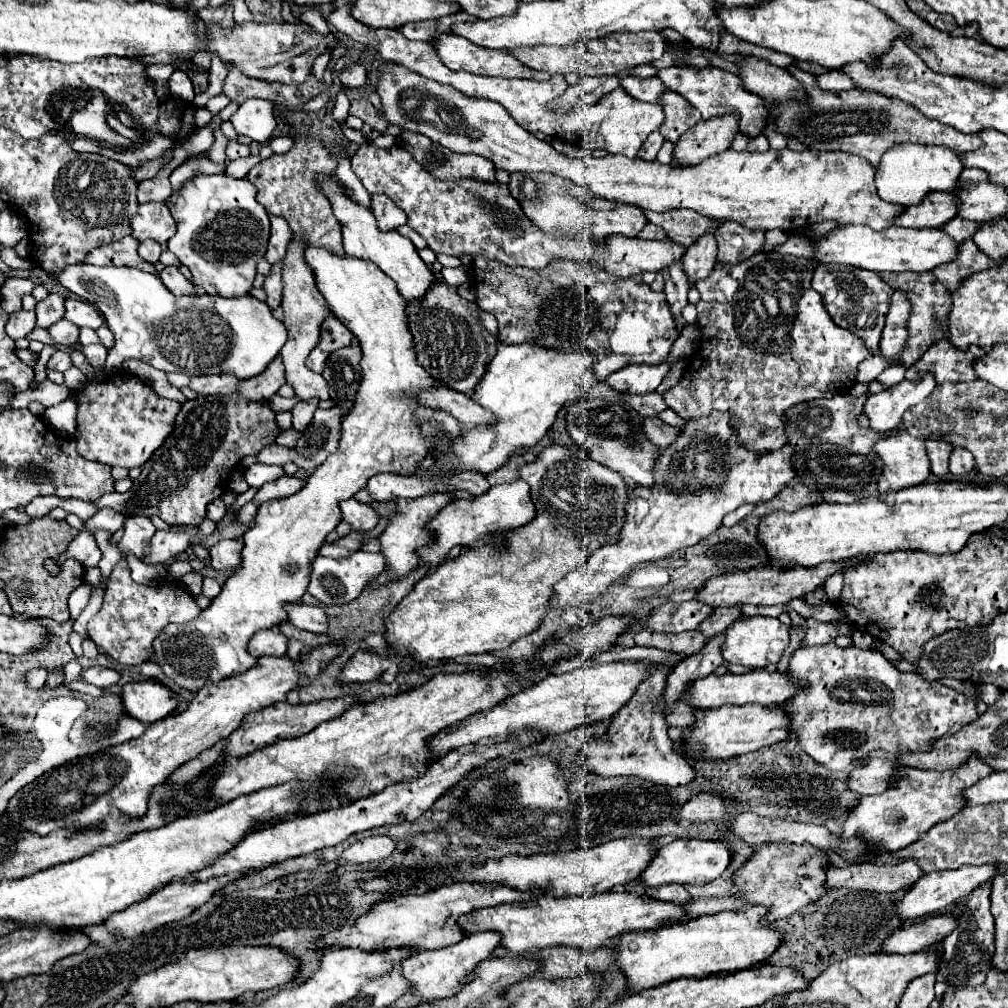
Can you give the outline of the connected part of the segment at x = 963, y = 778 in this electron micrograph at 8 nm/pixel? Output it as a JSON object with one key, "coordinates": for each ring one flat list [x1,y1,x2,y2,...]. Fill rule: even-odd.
{"coordinates":[[973,755,965,767,959,767,959,771,907,769,907,775,897,779,895,787,887,789,881,795,869,795,859,801,853,813,849,813,841,837,863,837,873,843,883,843,885,851,905,849,911,843,919,841,933,825,957,815,965,807,963,789,975,785,979,779,991,773,993,769,979,755]]}

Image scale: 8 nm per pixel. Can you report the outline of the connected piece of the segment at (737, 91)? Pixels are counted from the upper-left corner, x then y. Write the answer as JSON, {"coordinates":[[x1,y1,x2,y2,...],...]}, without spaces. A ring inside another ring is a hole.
{"coordinates":[[669,67,669,69,659,71,659,79,665,83,667,89,683,95,697,111,701,111,705,121,727,115,727,113,737,113,739,115,739,133,743,133,747,137,757,137,765,129,765,119,767,119,765,101,759,95,745,91,741,77,737,77,733,73,721,71,717,67,705,67,705,69]]}

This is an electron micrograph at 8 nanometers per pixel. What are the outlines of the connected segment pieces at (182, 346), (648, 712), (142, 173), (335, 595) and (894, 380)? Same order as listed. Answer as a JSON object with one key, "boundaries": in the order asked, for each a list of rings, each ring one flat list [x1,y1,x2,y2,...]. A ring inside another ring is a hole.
{"boundaries":[[[89,263,67,265,51,277,61,283,65,289,75,293,77,297,89,301,97,307,97,311,105,317,107,327,115,335,115,345,107,355,105,367,95,371,91,383,103,379,105,375,117,371,125,359,139,359,149,363,151,367,165,373,185,373,193,375,215,375,215,373,231,373,239,379,249,379,265,371,265,367,279,355,281,347,287,341,285,325,275,319,273,311,265,301,255,299,253,295,241,297,211,297,211,295,185,295,175,297,165,289,157,275,145,273,133,267,97,267]],[[663,663,655,665,651,669,649,679,637,687,633,699,617,715,613,715,605,737,597,743,587,743,581,747,575,763,585,775,587,773,595,773,603,777,637,775,645,781,667,785,667,787,677,787,693,781,691,765,685,763,681,755,677,755,675,743,667,735,667,723,661,711,653,709,653,701,661,701,667,675,669,675,667,665],[603,743,611,743,611,745,603,745]],[[167,151,167,153,165,153,165,159,155,159,153,163,143,163,143,167,133,169,133,177,135,177,137,181,153,179,153,177,159,173,159,169,163,167,163,163,167,163,171,157,173,157,173,151]],[[355,551,353,555,345,559,331,559,319,555,313,561,313,573,311,573,311,583,309,583,309,593,317,597,323,605,343,605,353,599,363,591,367,583,371,583,377,575,381,575,385,569,385,557,381,553,367,553,367,551]],[[893,363,893,365,889,365,879,377,877,377,877,381,881,381,883,385,897,385,897,383,901,383,905,377,905,369,903,369,903,365,901,363]]]}

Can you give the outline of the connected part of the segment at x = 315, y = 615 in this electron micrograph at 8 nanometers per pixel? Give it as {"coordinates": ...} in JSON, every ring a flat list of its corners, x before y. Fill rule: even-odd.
{"coordinates":[[285,603,287,619,305,631,311,633,325,633,327,631,327,617,321,607,305,605,305,603]]}

